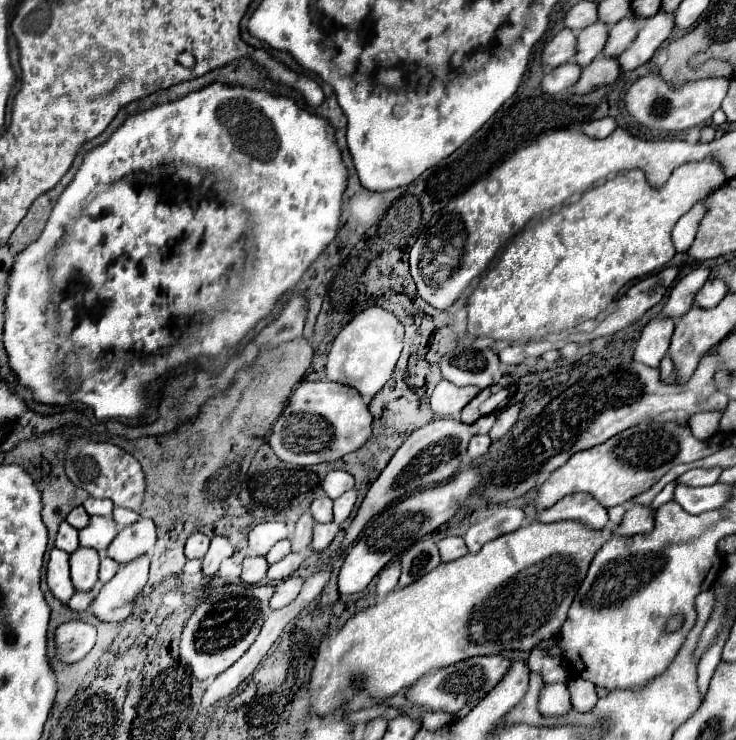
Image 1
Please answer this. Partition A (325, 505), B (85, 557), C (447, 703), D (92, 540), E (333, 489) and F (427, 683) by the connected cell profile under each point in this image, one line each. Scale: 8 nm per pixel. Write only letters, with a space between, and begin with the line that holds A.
A
B
C F
D
E

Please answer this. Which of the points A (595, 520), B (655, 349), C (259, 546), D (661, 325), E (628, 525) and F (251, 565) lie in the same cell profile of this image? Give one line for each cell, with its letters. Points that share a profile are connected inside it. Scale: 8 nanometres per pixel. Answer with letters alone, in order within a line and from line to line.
A
B D
C
E
F

